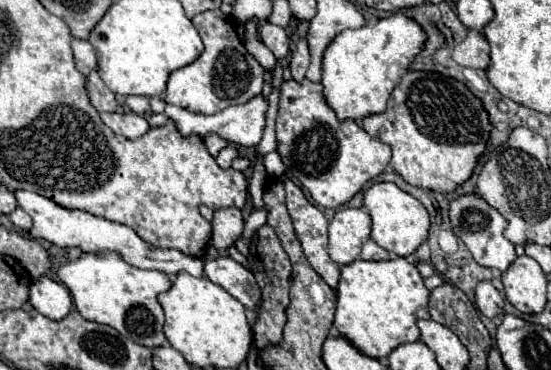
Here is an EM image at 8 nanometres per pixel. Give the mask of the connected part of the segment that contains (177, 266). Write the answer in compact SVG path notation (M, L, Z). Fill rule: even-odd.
M17 190L17 204L25 210L31 218L33 218L33 228L31 228L31 236L37 240L47 240L59 248L71 248L71 246L79 246L83 252L101 252L101 250L115 250L123 256L125 262L137 266L137 268L145 268L145 270L159 270L165 274L177 274L181 270L189 272L191 276L203 276L203 262L197 256L187 256L179 250L165 250L165 248L155 248L151 244L147 244L143 238L137 236L137 232L125 224L117 224L105 218L97 218L89 212L81 212L81 210L67 210L57 206L53 200L39 196L35 192L27 192L27 190Z

